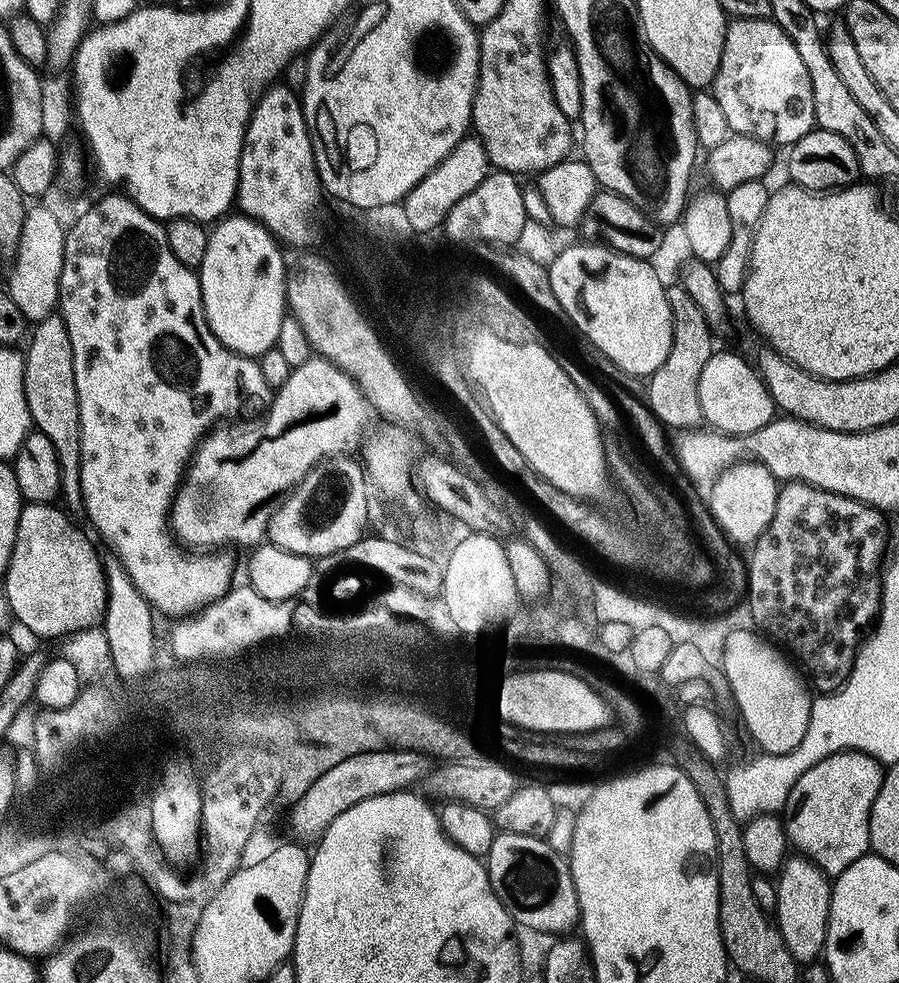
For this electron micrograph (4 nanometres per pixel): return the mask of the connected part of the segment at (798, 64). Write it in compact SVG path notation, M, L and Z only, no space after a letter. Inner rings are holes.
M733 19L727 25L722 46L722 58L712 80L711 87L716 88L716 104L728 123L728 132L738 136L749 136L763 140L769 145L784 144L790 146L798 142L806 133L816 128L814 114L814 90L810 86L810 74L806 72L806 62L802 62L794 42L779 26L775 19L742 20Z

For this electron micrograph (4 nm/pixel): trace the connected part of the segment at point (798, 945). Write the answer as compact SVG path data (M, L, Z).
M799 854L787 857L776 876L776 911L774 922L788 950L799 965L815 963L825 946L832 897L831 879L818 865Z

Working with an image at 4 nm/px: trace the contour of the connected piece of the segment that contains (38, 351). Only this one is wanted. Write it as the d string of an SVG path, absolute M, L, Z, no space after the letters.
M59 314L35 321L28 348L24 352L24 389L26 406L30 410L35 431L46 434L54 445L60 463L60 496L72 508L79 509L80 459L82 458L82 426L78 410L78 386L74 382L74 350L70 346L70 334Z

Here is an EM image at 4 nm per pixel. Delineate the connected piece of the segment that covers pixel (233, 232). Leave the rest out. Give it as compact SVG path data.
M225 215L208 234L206 258L198 269L204 313L225 348L260 358L275 346L284 328L286 264L284 268L281 245L260 221L232 215Z

